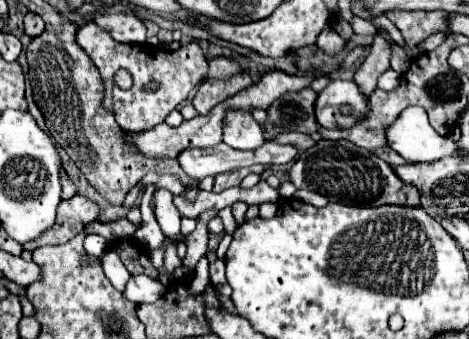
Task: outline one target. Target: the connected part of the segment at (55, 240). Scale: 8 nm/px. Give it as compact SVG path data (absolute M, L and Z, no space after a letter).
M75 194L59 204L57 210L57 222L51 230L43 232L37 240L35 246L45 246L45 244L65 244L69 242L75 234L83 230L87 222L97 220L97 204L91 202L89 198Z

